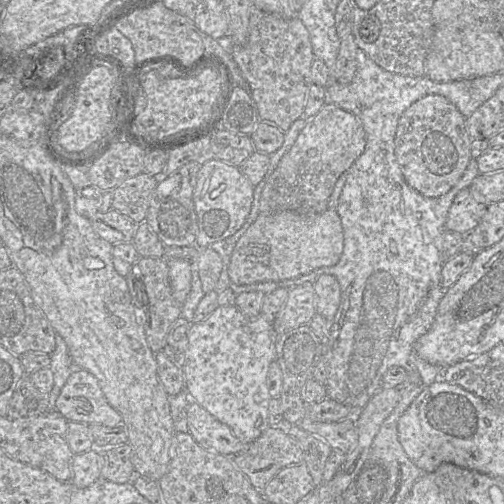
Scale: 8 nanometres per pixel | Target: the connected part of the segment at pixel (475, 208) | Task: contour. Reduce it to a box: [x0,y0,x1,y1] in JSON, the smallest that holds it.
[446,187,485,235]

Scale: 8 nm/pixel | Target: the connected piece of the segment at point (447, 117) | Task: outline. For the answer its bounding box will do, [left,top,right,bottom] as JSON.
[394,95,472,198]

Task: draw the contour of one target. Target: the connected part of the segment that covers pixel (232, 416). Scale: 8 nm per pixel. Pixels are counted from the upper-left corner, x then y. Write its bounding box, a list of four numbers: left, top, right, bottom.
[184,306,276,444]

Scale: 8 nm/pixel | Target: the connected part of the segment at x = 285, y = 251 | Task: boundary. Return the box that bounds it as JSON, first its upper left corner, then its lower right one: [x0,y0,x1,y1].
[227,209,343,285]

